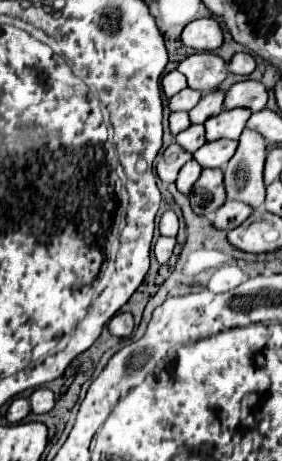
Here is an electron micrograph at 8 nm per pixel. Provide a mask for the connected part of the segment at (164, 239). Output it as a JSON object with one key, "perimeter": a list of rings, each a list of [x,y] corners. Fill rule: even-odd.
{"perimeter":[[[159,236],[159,240],[155,242],[155,258],[159,264],[165,264],[169,258],[171,258],[171,252],[173,252],[173,246],[175,246],[175,238],[171,236]]]}

